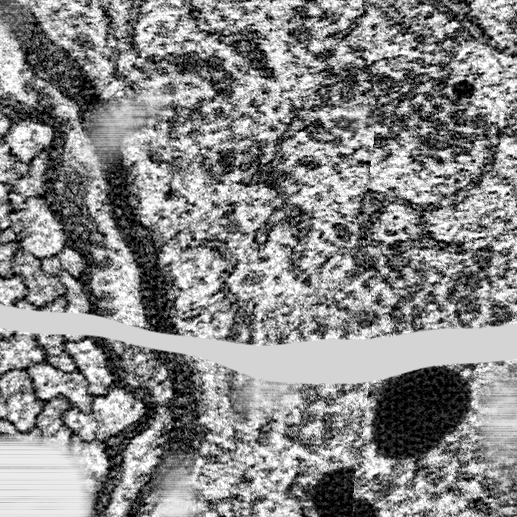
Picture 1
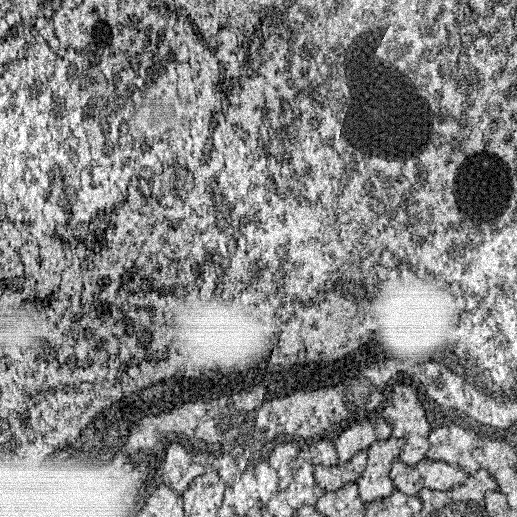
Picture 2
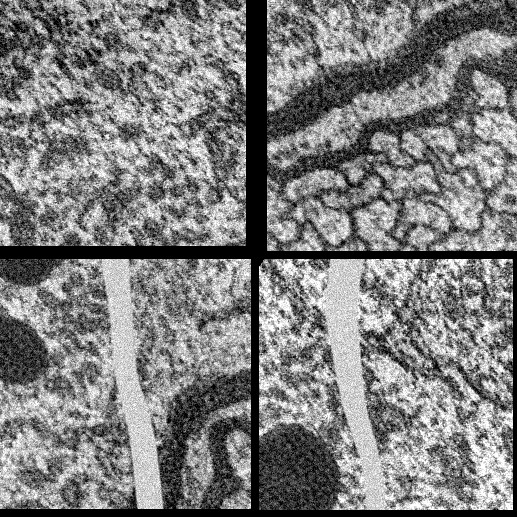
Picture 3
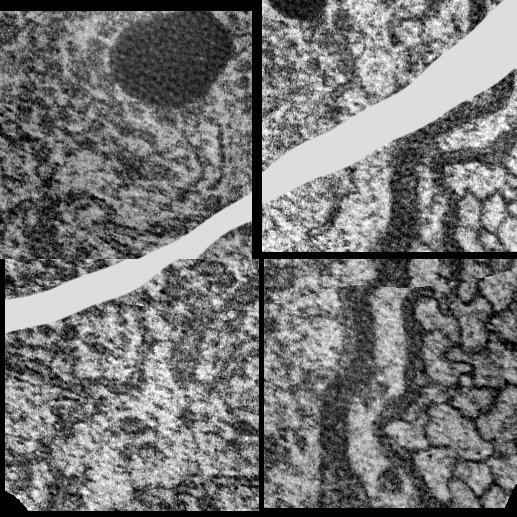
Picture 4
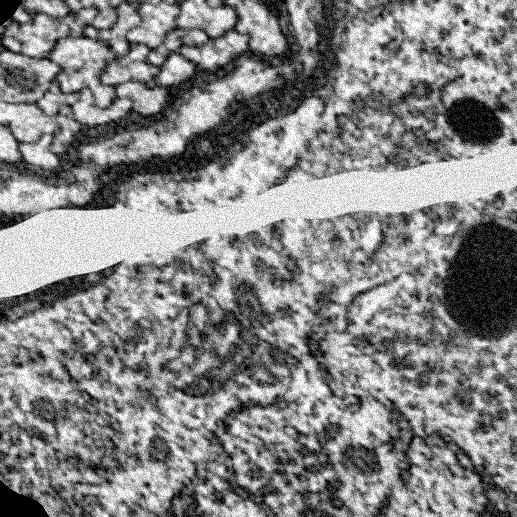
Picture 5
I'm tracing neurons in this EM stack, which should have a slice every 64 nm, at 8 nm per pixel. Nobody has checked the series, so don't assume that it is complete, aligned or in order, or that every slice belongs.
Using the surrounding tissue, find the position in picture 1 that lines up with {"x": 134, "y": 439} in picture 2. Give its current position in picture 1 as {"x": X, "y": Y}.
{"x": 61, "y": 95}

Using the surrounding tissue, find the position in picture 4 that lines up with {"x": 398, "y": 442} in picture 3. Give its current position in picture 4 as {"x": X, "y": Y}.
{"x": 164, "y": 164}

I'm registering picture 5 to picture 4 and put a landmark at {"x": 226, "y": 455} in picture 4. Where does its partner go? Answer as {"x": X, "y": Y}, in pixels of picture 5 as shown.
{"x": 94, "y": 375}

